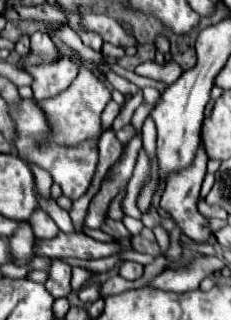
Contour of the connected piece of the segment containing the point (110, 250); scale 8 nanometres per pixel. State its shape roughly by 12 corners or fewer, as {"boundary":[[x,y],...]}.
{"boundary":[[61,233],[37,247],[47,257],[101,259],[121,253],[117,241]]}

